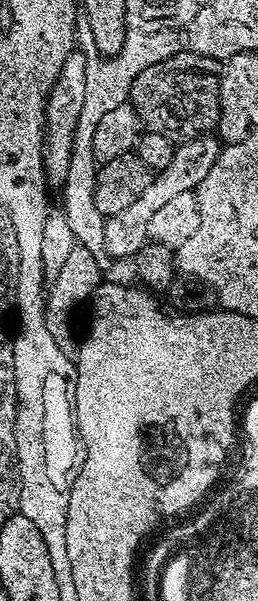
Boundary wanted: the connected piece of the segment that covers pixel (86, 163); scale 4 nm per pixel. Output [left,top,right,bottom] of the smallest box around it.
[62,29,182,271]

